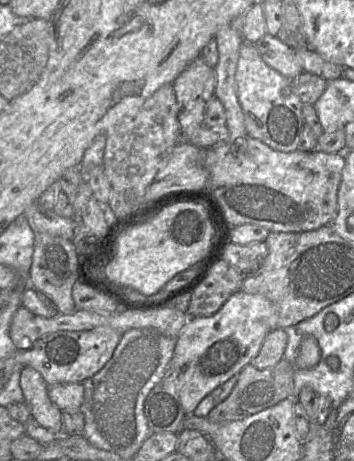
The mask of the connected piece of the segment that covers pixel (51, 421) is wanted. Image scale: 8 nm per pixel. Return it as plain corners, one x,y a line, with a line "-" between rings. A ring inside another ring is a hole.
25,366
20,374
20,387
31,416
44,428
58,435
65,435
62,427
62,411
53,404
48,395
48,384
34,368

